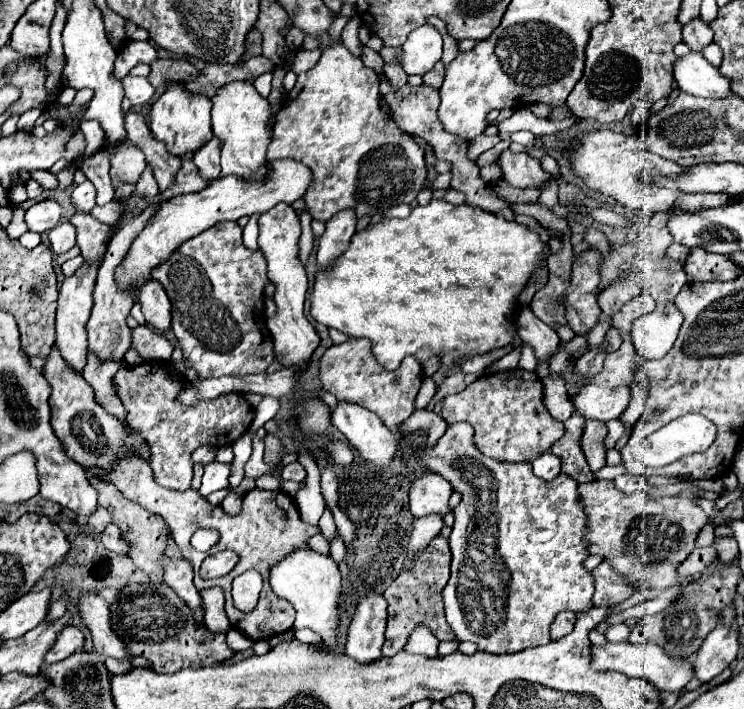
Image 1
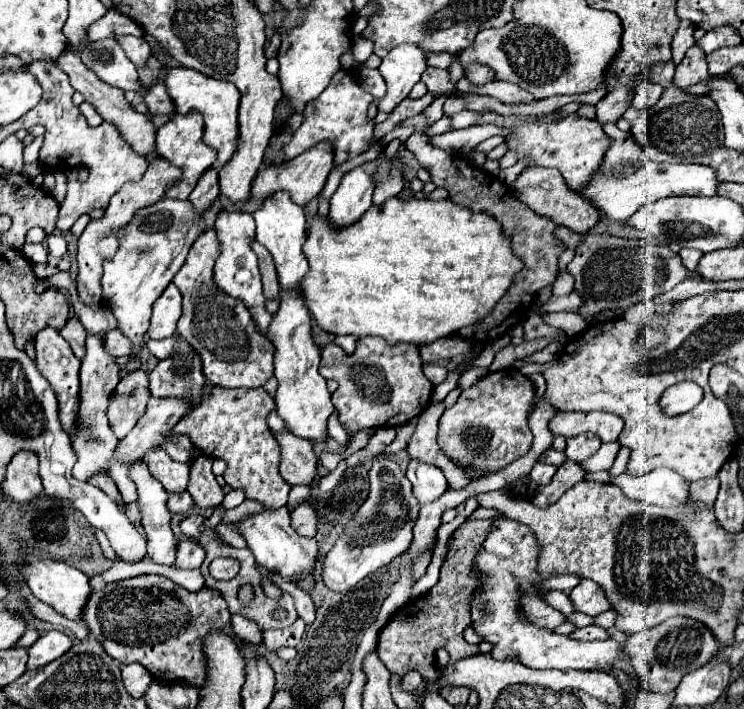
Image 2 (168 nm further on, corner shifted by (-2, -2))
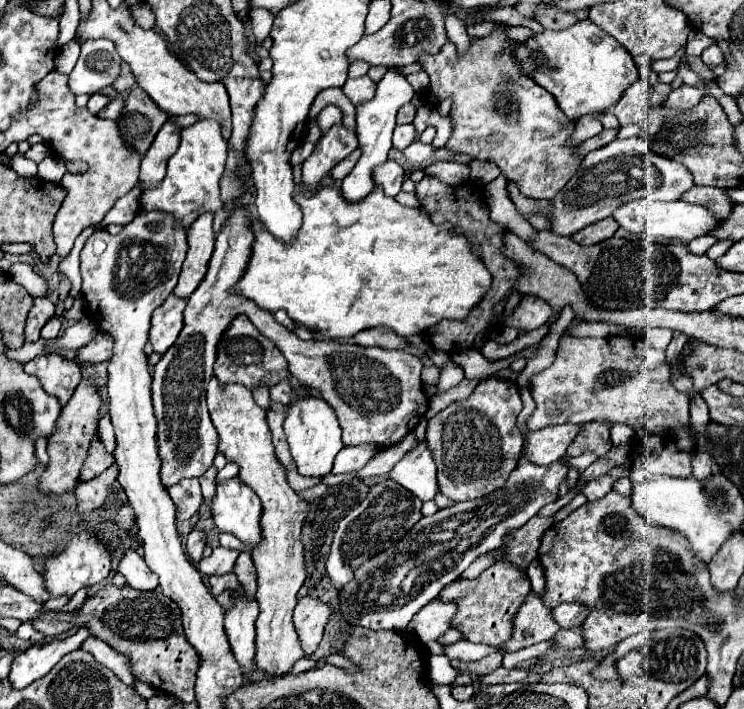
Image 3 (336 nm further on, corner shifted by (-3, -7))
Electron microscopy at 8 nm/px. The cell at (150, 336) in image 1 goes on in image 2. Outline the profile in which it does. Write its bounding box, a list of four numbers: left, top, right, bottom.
[105,328,133,356]

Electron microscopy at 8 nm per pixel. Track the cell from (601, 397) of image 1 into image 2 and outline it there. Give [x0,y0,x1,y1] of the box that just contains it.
[549,412,623,442]

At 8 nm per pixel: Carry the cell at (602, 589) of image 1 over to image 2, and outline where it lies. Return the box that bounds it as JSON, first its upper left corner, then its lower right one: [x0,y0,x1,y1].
[569,580,609,616]

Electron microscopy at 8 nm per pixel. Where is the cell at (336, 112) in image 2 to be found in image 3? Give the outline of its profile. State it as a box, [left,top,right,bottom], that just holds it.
[318,105,342,135]

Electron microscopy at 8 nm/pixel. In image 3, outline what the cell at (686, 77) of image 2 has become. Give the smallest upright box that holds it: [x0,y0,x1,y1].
[666,85,704,111]

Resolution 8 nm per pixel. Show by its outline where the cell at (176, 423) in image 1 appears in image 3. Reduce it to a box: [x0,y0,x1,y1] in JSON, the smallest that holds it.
[208,379,312,675]

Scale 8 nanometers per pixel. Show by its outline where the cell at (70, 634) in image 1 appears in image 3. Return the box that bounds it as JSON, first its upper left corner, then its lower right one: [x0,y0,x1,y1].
[8,629,88,689]

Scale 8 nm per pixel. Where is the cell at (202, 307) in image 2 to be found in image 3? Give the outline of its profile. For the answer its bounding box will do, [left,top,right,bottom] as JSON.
[214,315,292,389]

